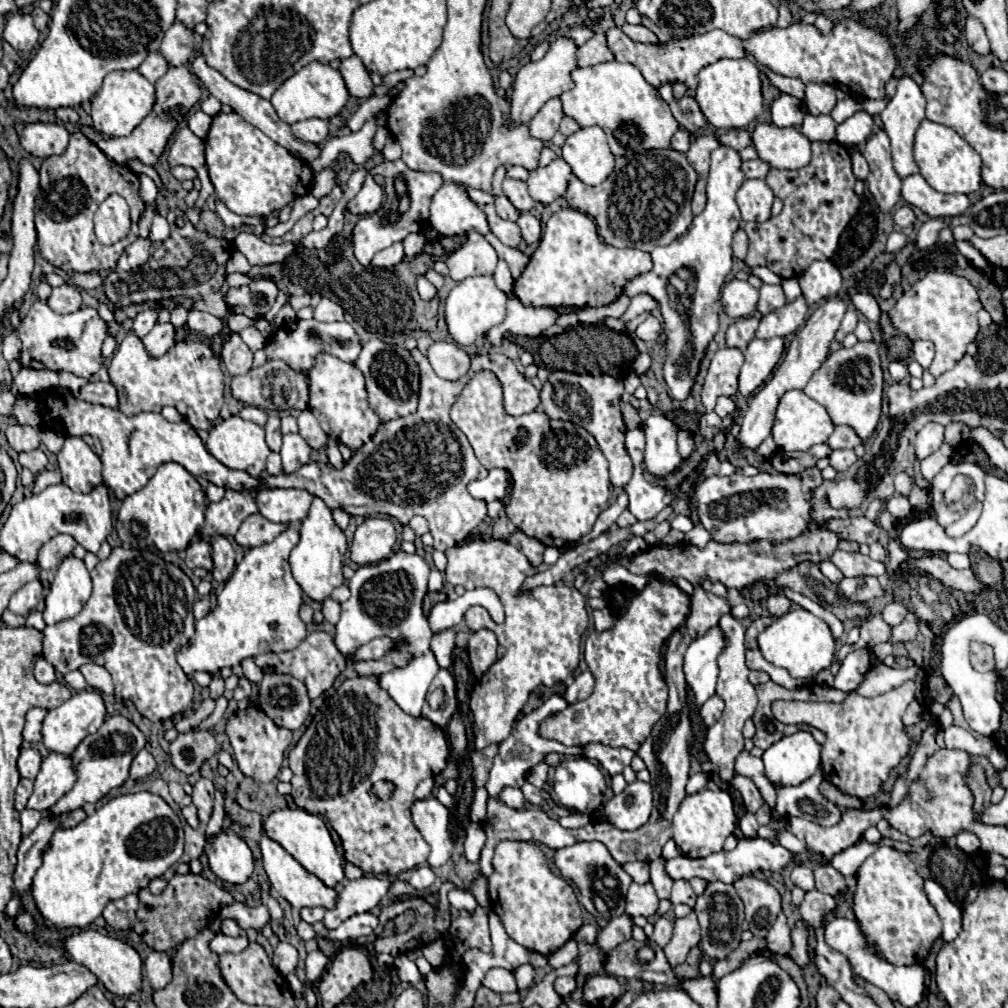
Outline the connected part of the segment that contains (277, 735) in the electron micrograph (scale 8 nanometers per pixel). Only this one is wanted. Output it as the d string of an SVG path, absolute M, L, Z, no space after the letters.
M242 706L230 714L226 734L234 748L234 760L246 776L254 778L256 782L272 782L278 776L284 752L292 744L290 730L276 728L276 724L272 724L272 720L268 720L268 716L264 716L258 706Z

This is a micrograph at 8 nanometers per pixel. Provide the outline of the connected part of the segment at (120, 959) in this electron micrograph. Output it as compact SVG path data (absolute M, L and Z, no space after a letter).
M80 930L76 934L66 936L62 942L64 942L64 948L68 950L68 954L72 956L72 960L76 960L78 964L92 970L98 976L98 980L106 986L106 990L110 990L112 994L130 996L140 990L142 960L138 956L138 952L132 946L128 946L126 942L110 938L98 930Z

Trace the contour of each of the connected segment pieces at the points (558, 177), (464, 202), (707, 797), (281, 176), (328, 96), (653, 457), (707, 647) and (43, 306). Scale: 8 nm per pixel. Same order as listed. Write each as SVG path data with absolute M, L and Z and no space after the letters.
M556 158L548 166L530 172L530 178L526 180L530 196L536 202L550 204L552 200L564 196L570 176L572 176L572 168L562 158Z
M444 184L432 198L430 224L438 230L438 224L470 224L472 230L488 234L488 220L480 206L468 196L460 184Z
M708 788L690 794L682 800L674 822L674 842L680 848L680 852L688 858L704 858L714 852L720 852L724 846L724 840L734 832L736 828L736 814L734 814L734 804L728 792L712 792Z
M236 112L216 114L204 144L214 192L234 214L262 218L274 210L282 210L292 198L308 194L312 188L314 174L310 166L292 156L284 146L270 140L262 130L248 124Z
M310 62L308 66L298 70L292 78L288 78L274 92L270 102L284 122L294 124L294 122L308 120L308 118L332 118L332 116L340 114L340 110L346 106L348 98L350 98L350 94L348 94L348 88L346 88L344 78L338 68L332 68L330 64L322 64L322 62Z
M652 414L648 420L644 420L642 430L646 434L646 468L654 476L666 476L678 468L682 462L676 444L678 426L662 414Z
M720 626L710 628L704 636L696 638L688 646L684 656L684 674L698 706L702 706L716 692L718 656L726 646L728 640Z
M36 300L20 326L16 328L16 334L22 342L20 350L20 364L26 368L46 368L54 372L72 372L80 378L90 378L96 374L104 362L102 358L102 342L108 336L108 324L98 316L94 308L80 308L72 314L58 314L54 312L46 302Z

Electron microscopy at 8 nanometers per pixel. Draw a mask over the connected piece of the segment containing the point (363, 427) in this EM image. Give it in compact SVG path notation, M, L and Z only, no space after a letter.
M322 352L316 356L314 368L308 370L308 380L310 380L308 408L318 418L320 426L330 438L346 444L350 450L356 450L374 436L374 432L382 424L382 418L368 404L364 374L354 364L342 362L340 358Z

